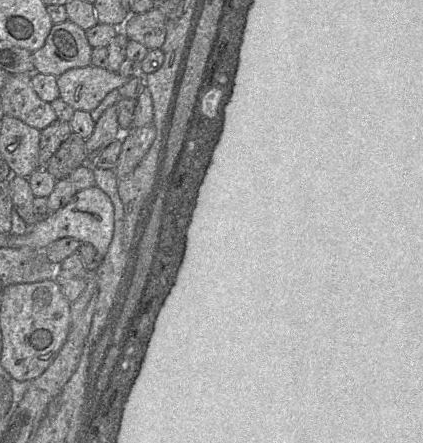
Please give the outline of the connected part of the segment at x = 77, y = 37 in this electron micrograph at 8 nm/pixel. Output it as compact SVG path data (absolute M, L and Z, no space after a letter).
M68 19L54 24L44 45L33 52L35 72L58 77L70 69L91 65L92 50L86 30Z

